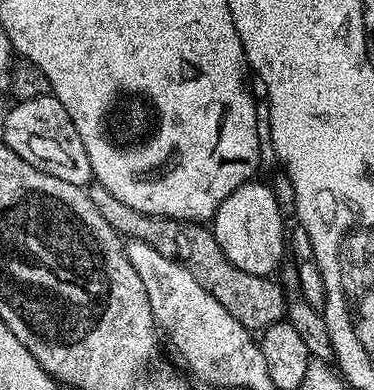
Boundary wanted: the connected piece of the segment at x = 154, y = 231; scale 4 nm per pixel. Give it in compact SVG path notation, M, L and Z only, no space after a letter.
M94 181L88 187L87 193L91 204L99 208L99 216L111 224L111 228L125 240L143 240L150 248L155 248L159 256L174 258L176 262L184 262L188 266L191 276L239 320L251 332L266 330L271 324L282 321L287 314L286 287L280 281L272 282L272 277L264 274L252 274L243 272L241 268L235 268L231 260L217 247L213 239L212 229L200 222L180 222L167 216L155 216L147 212L139 212L139 208L131 208L131 204L123 204L112 192L107 192L103 184Z

